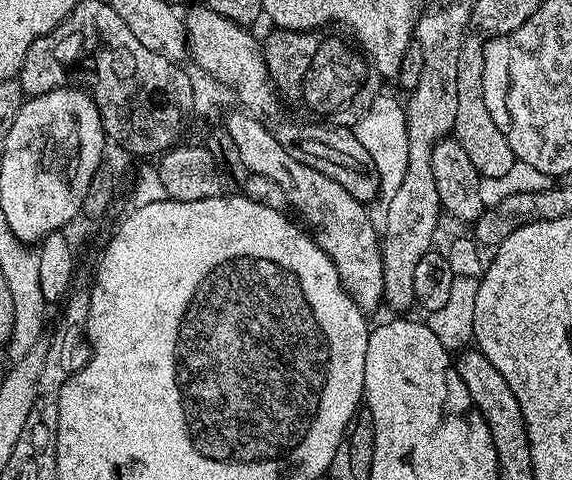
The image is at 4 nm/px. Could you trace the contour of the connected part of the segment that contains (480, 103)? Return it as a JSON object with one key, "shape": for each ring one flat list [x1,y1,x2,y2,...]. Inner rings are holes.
{"shape":[[476,33,465,37,465,44,459,53,459,109,455,113,455,125,452,134,463,145,471,165,482,177,503,177,514,163,513,150,508,134,497,124,495,116,489,112,489,103,485,100,485,39]]}

